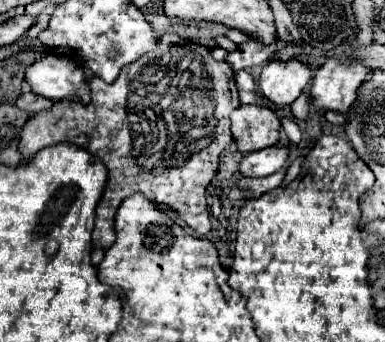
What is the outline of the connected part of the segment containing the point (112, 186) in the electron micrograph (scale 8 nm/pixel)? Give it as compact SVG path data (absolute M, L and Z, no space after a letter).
M161 38L153 52L141 56L141 60L125 66L119 78L113 84L105 84L101 78L91 78L91 104L83 106L79 102L61 100L55 102L49 112L39 112L37 116L25 122L19 140L19 152L23 160L31 160L39 150L69 142L75 144L93 156L97 156L107 166L107 184L105 192L97 206L97 220L91 236L93 248L107 250L113 240L113 218L119 204L135 192L141 192L159 208L169 208L179 214L199 236L205 236L211 230L209 208L205 202L205 186L213 180L219 166L219 154L231 144L229 114L239 108L239 96L233 80L233 70L225 60L215 60L209 54L209 48L197 48L195 54L189 54L189 42L169 44L169 38Z

